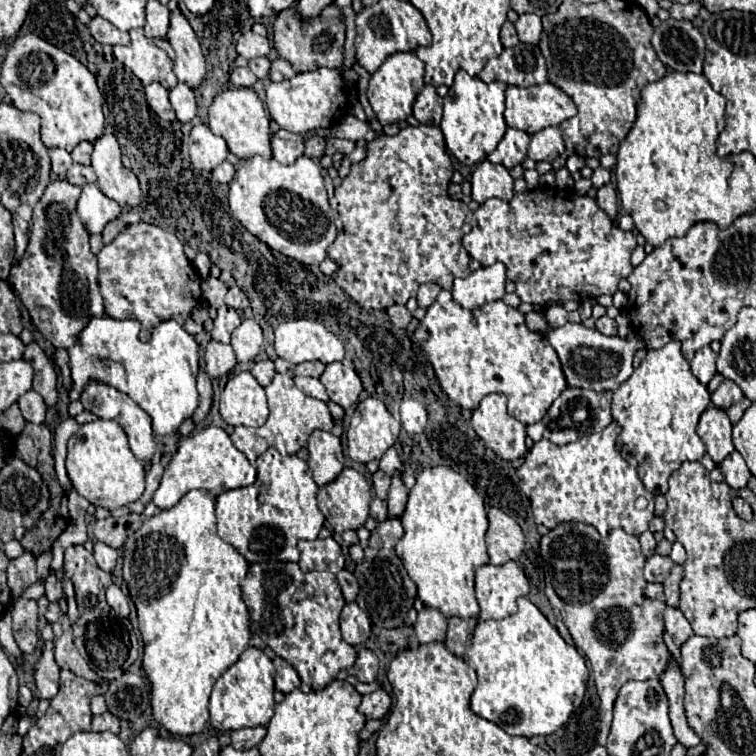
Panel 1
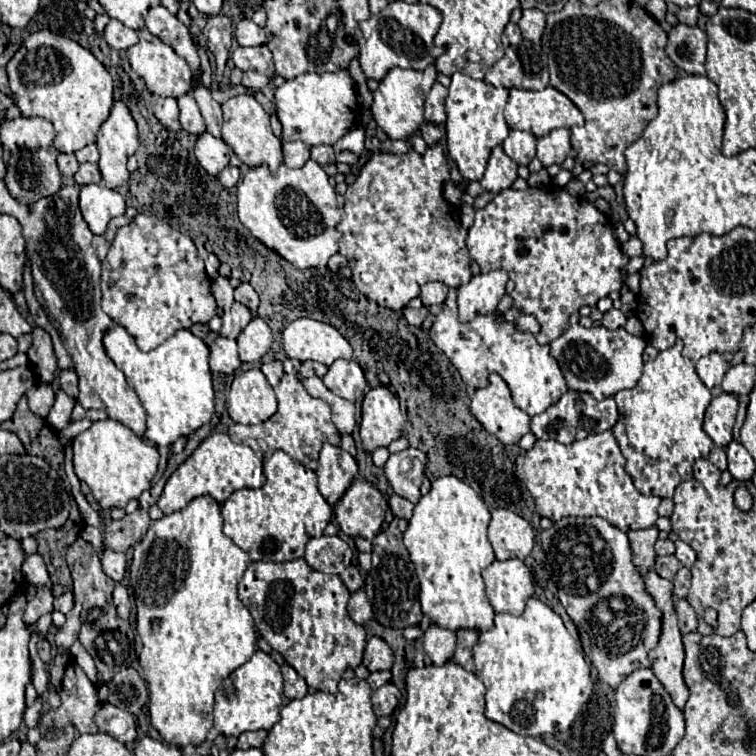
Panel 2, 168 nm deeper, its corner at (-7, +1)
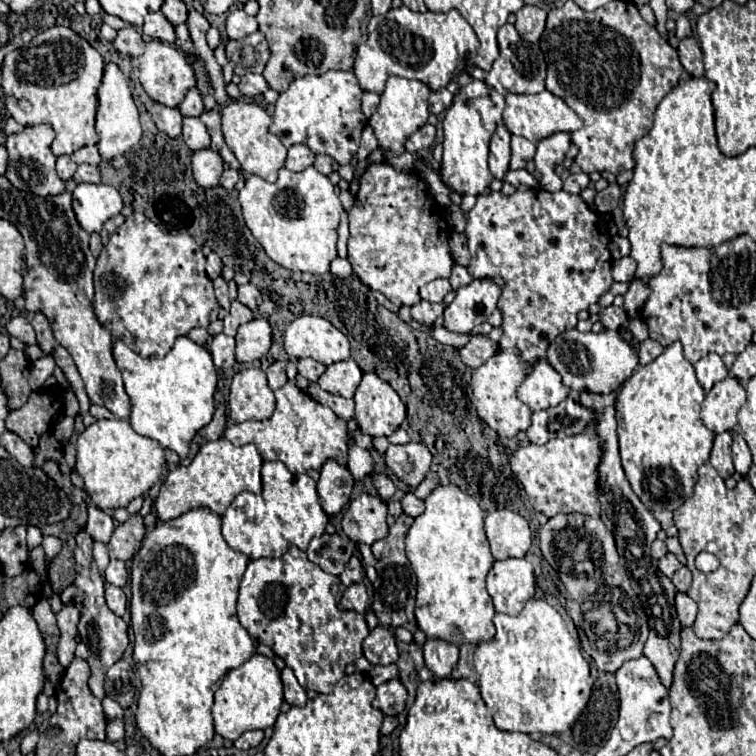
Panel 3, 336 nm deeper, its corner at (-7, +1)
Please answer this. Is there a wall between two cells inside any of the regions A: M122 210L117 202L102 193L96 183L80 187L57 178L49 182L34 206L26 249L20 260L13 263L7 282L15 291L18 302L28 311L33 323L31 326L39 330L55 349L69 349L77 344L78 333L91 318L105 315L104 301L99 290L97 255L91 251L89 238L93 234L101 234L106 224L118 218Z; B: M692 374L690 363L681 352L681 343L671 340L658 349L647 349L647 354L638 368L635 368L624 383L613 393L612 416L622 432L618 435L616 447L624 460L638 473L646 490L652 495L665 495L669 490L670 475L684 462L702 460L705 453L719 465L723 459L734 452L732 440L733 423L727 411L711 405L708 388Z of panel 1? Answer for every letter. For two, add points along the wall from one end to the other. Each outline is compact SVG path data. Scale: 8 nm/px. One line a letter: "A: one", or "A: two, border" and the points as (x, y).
A: two, border (82, 187), (76, 203), (76, 213), (91, 234)
B: two, border (710, 404), (699, 416), (695, 427), (695, 432), (706, 452)

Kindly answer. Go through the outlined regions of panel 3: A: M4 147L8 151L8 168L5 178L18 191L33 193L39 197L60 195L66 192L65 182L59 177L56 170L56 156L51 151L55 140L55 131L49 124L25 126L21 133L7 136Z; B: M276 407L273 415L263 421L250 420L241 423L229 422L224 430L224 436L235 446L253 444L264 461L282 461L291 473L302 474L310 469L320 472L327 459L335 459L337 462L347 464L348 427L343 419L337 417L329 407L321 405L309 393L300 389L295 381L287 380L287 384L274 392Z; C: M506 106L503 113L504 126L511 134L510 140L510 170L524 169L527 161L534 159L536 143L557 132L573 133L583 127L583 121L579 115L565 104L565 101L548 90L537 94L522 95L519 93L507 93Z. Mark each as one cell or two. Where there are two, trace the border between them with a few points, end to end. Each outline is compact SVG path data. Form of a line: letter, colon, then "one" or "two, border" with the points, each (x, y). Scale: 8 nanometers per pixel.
A: one
B: one
C: two, border (512, 134), (524, 136), (535, 143)

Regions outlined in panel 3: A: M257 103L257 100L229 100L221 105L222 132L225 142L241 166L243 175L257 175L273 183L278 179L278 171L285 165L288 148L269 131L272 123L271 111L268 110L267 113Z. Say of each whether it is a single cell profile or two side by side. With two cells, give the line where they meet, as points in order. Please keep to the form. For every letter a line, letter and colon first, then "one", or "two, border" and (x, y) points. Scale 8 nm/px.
A: one

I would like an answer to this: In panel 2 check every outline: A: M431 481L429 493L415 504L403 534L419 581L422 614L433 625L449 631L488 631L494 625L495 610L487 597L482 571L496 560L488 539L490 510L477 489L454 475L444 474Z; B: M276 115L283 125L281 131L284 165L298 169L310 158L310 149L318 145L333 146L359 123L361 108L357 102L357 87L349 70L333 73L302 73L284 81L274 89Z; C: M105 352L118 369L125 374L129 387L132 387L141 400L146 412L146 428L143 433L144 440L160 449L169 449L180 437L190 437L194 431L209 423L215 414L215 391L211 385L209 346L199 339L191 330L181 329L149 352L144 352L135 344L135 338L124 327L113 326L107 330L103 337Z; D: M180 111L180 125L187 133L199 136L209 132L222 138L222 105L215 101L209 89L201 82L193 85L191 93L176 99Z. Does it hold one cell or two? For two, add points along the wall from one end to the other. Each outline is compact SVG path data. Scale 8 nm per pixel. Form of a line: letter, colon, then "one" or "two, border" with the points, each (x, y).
A: one
B: two, border (282, 142), (302, 140), (311, 147)
C: one
D: two, border (192, 93), (200, 112), (206, 131)

